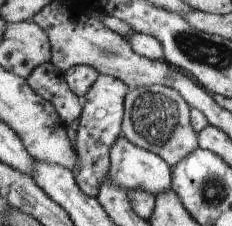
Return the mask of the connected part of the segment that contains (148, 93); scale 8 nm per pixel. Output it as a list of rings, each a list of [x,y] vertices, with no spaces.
[[[159,84],[130,88],[124,106],[122,135],[133,144],[160,155],[171,167],[200,147],[199,134],[192,126],[192,108],[175,88]]]

